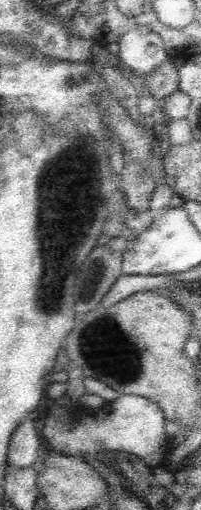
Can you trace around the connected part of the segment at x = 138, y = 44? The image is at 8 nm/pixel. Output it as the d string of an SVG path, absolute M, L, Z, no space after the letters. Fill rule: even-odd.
M133 27L114 45L115 61L135 70L138 78L145 78L163 62L170 60L160 34L147 27Z

